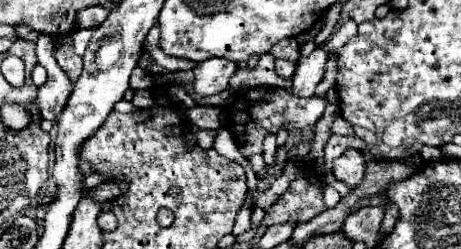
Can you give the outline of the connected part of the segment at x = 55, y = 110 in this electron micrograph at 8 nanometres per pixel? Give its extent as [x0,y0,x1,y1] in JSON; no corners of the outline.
[33,35,73,121]

